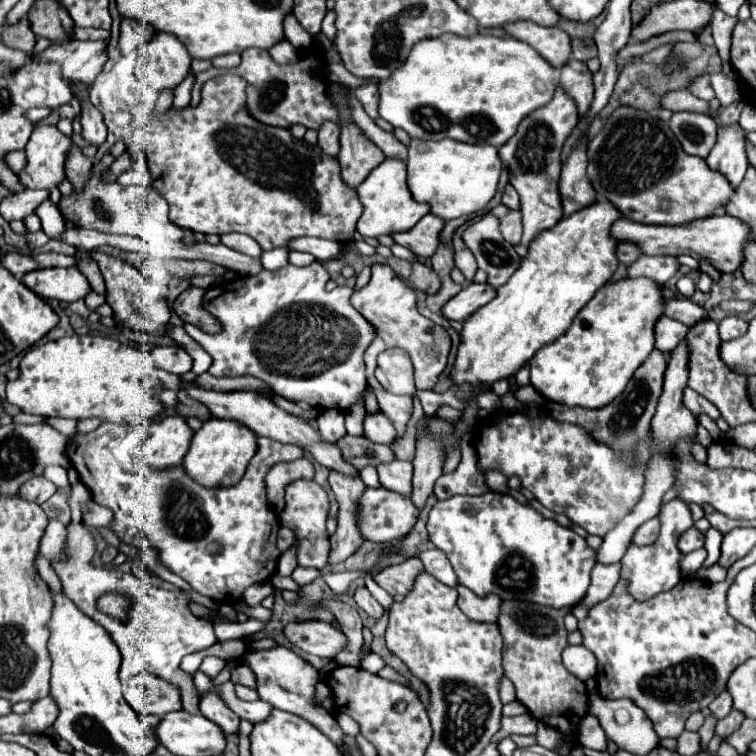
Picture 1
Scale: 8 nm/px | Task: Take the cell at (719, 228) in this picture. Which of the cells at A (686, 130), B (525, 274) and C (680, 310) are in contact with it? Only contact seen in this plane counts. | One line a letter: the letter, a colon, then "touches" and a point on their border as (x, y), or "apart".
A: apart
B: touches (611, 229)
C: apart

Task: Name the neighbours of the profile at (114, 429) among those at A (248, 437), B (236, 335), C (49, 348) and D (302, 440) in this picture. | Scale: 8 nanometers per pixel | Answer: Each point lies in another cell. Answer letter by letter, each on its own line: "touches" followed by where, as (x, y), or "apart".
A: touches (221, 487)
B: apart
C: touches (125, 424)
D: touches (283, 442)

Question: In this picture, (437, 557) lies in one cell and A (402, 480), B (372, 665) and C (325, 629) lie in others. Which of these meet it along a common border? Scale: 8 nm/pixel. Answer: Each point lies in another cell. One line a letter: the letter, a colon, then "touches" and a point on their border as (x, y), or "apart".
A: apart
B: apart
C: apart

